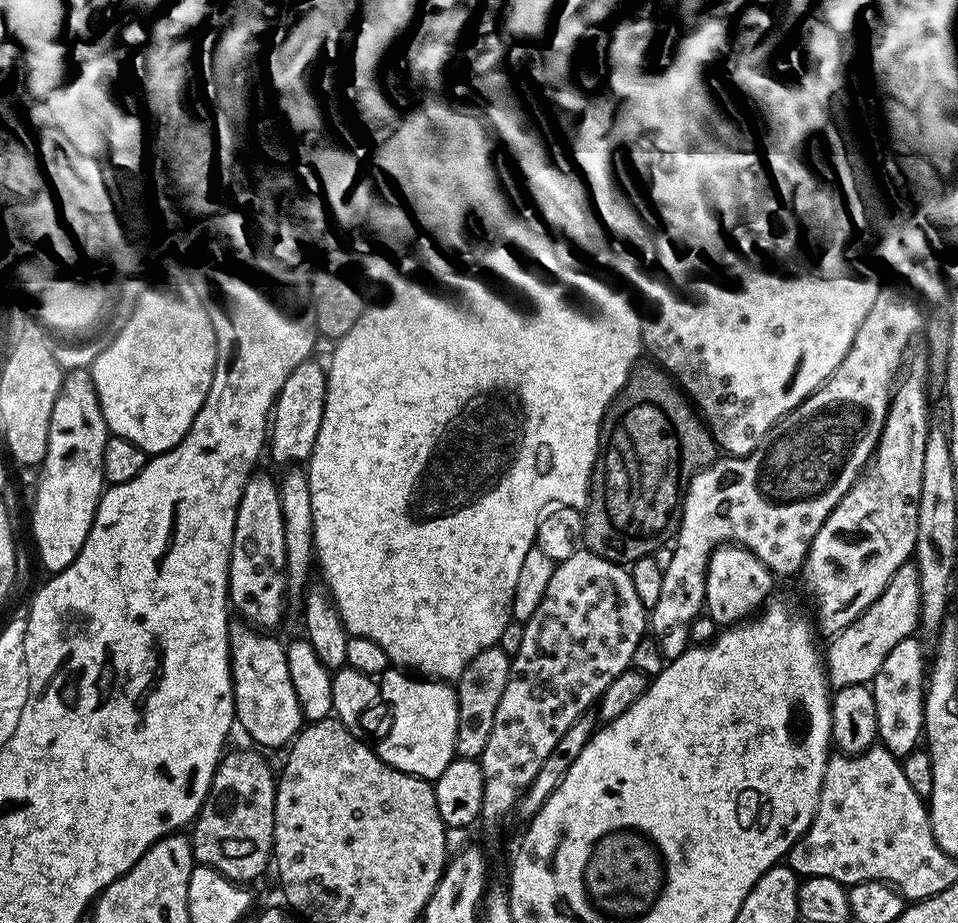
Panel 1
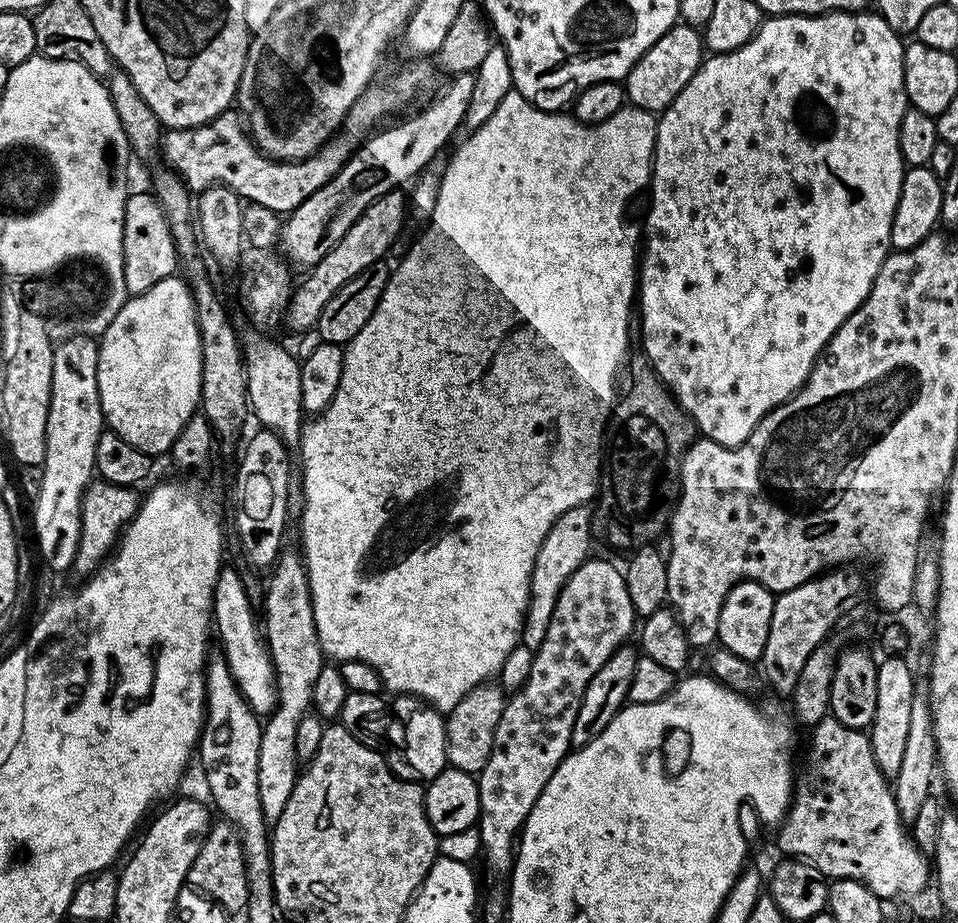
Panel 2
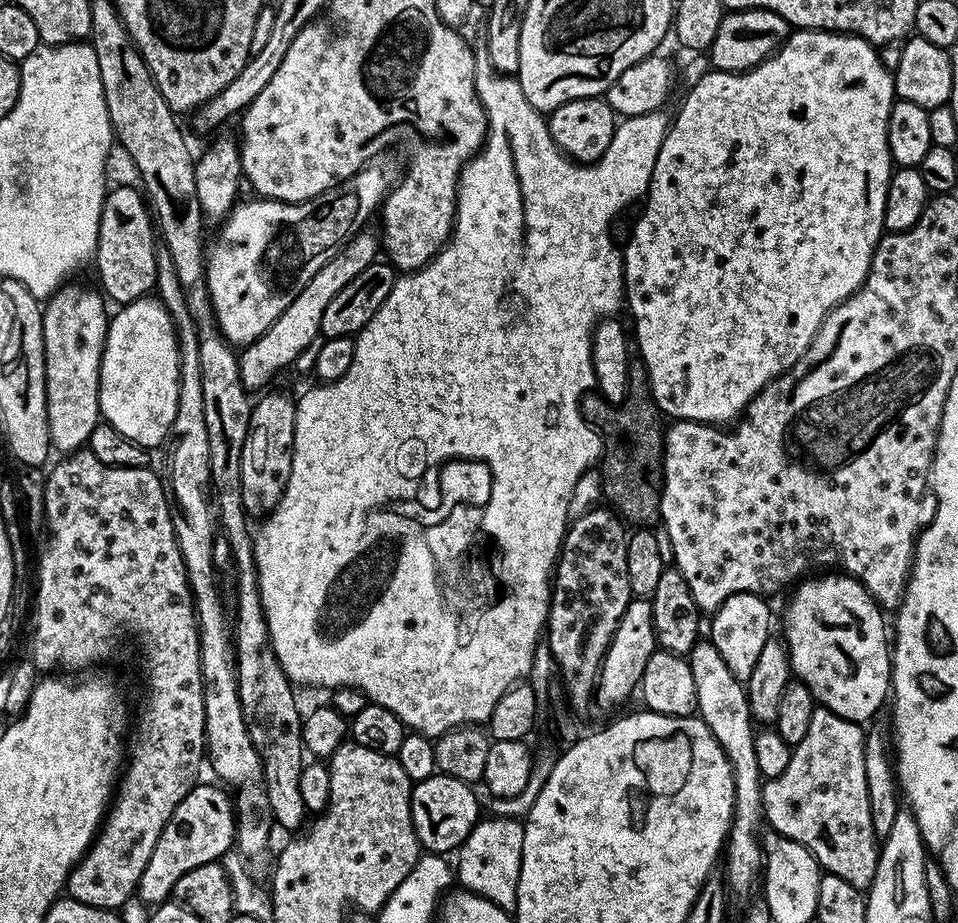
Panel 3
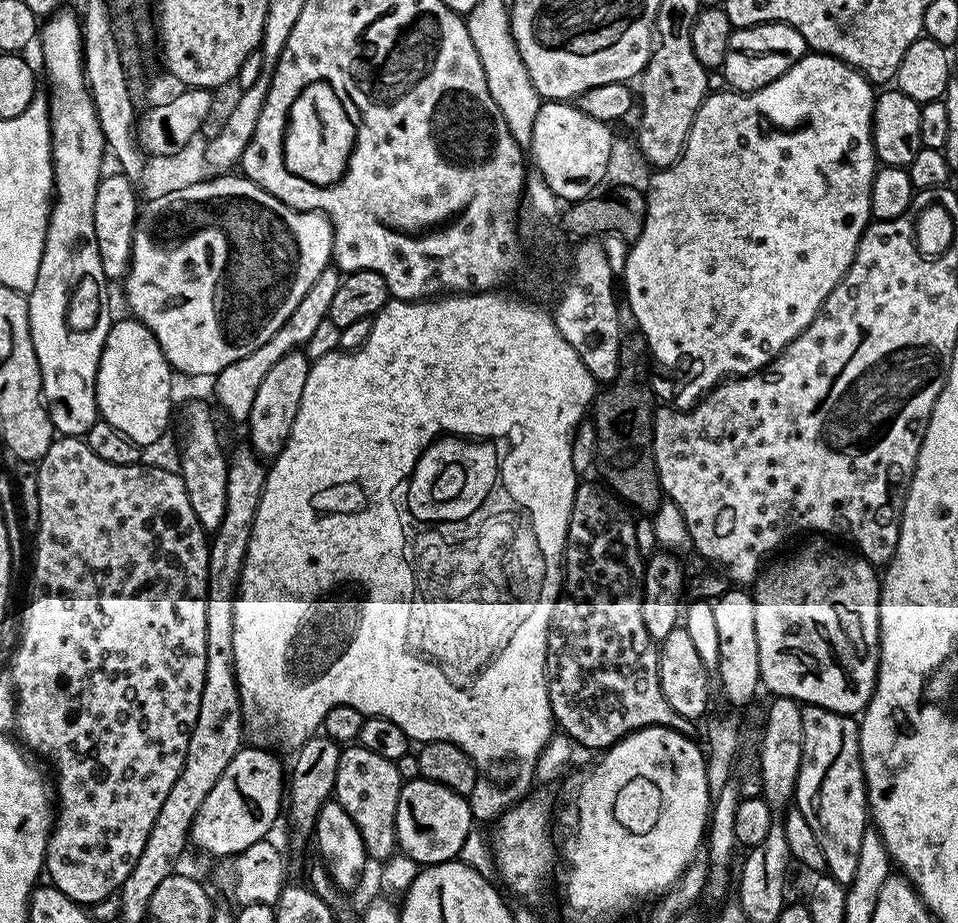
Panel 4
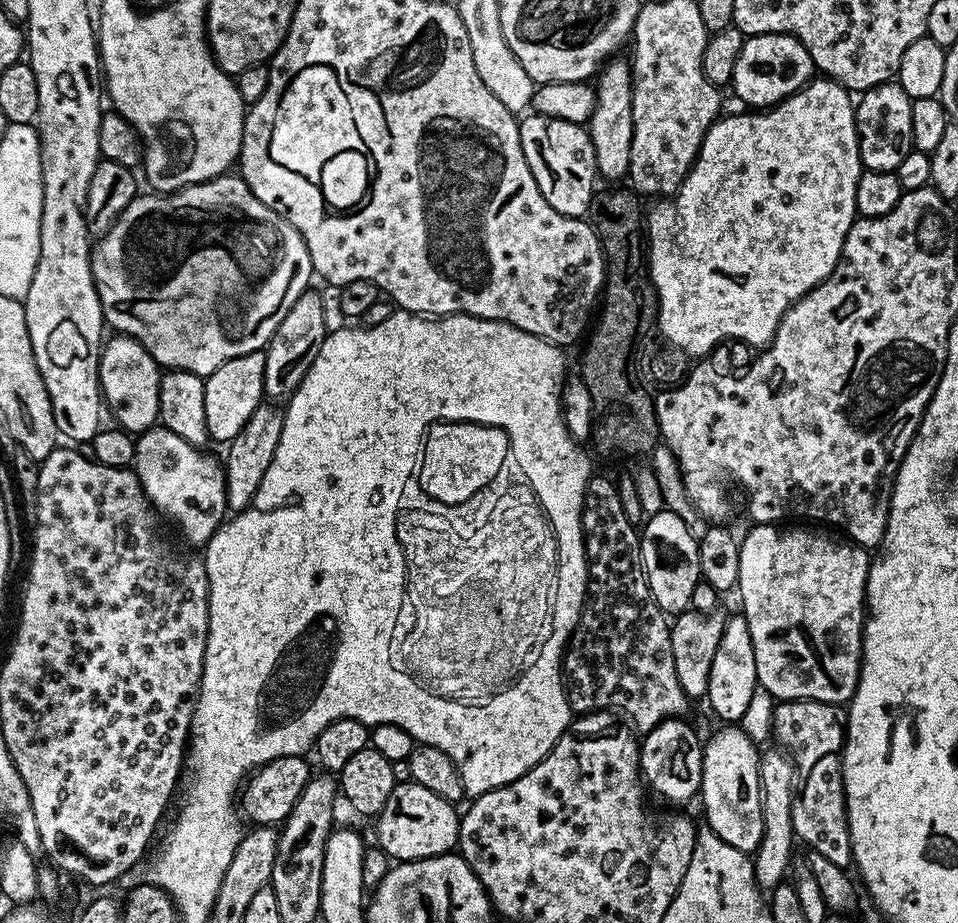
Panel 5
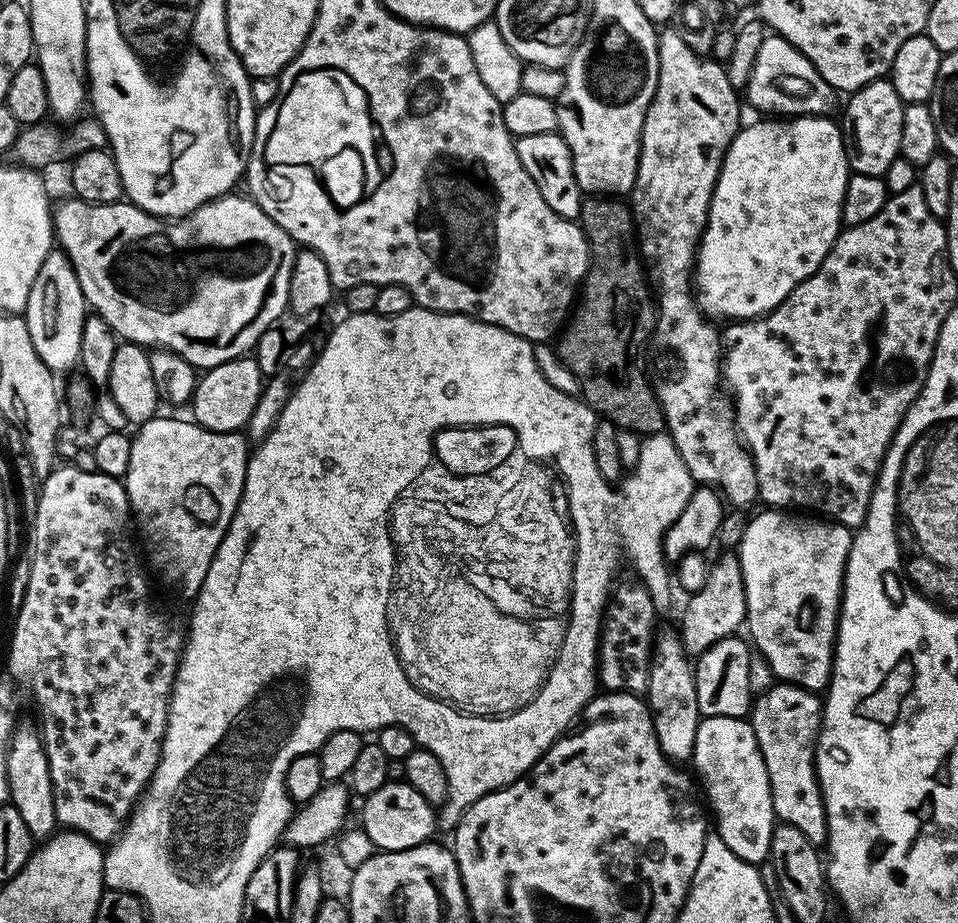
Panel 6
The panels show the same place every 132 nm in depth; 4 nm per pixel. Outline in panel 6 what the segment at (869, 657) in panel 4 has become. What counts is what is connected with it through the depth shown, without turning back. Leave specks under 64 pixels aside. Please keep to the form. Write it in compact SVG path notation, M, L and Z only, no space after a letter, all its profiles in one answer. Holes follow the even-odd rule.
M788 510L764 511L768 512L760 512L747 521L738 545L742 582L746 586L746 632L749 632L747 635L755 651L764 657L777 681L796 684L820 694L827 689L832 676L840 596L844 593L844 571L854 532L845 524L827 518L793 514Z

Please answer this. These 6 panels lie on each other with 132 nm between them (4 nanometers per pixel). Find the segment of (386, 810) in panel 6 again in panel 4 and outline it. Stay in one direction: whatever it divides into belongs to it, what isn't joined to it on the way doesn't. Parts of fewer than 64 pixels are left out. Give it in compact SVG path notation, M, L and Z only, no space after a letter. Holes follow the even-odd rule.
M423 778L406 780L401 783L398 794L398 814L396 815L396 842L399 851L419 866L441 864L447 860L457 859L463 843L473 830L472 808L465 797L446 786L438 786L438 782L430 782Z

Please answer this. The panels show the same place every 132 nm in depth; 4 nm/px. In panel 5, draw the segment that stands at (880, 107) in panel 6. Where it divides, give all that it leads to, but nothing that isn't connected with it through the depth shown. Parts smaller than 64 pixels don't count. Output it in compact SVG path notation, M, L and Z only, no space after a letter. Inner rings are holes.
M899 82L879 84L869 88L867 92L859 97L856 104L856 133L860 143L860 163L869 172L895 172L896 167L901 164L906 154L914 151L912 146L912 135L910 134L910 110L912 109L912 97L902 90Z

